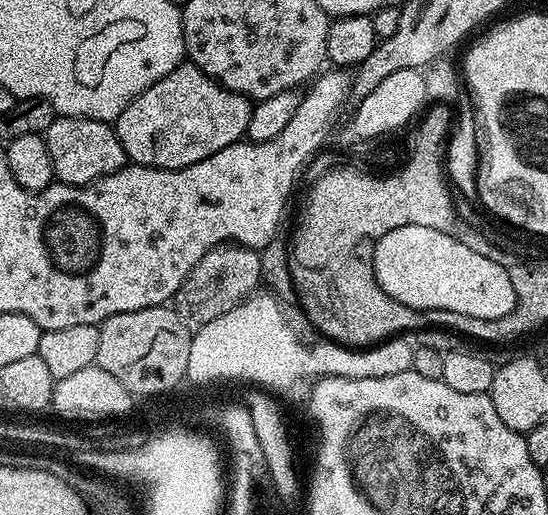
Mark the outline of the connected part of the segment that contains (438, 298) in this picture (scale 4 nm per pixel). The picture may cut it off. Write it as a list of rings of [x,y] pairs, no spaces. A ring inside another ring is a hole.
[[[408,227],[400,231],[394,231],[384,239],[383,243],[379,243],[379,250],[377,250],[376,268],[380,275],[381,283],[387,287],[392,295],[396,295],[405,301],[405,303],[416,304],[420,307],[428,307],[429,309],[443,309],[449,307],[451,310],[464,311],[464,315],[492,315],[497,321],[503,321],[509,314],[510,316],[516,310],[516,294],[514,293],[514,281],[508,280],[508,270],[496,267],[496,263],[488,263],[488,259],[480,259],[480,255],[468,255],[468,251],[464,251],[464,247],[460,244],[452,243],[444,235],[437,234],[436,231],[425,230],[422,227]]]

